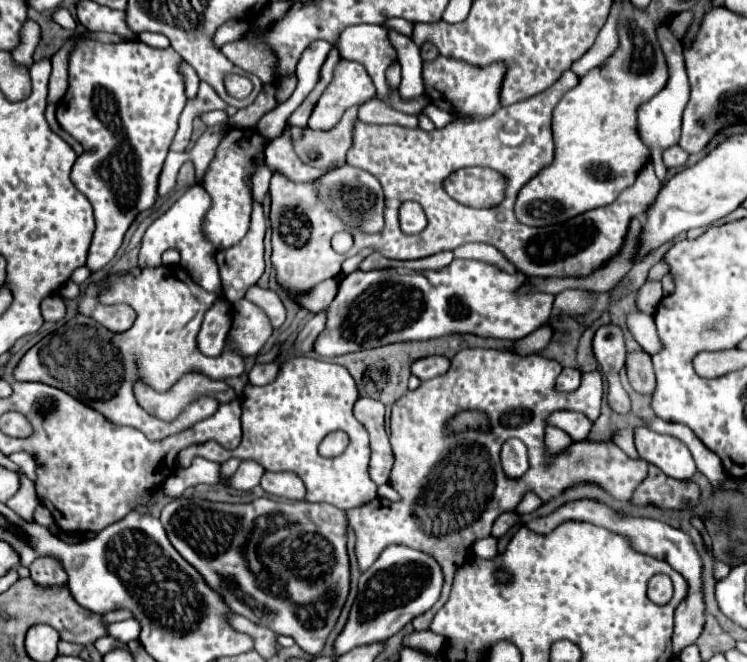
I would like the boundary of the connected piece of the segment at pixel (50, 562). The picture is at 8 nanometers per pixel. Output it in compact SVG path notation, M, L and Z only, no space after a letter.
M39 557L37 561L33 561L29 571L31 571L31 579L39 587L65 585L65 581L67 581L67 575L65 575L61 563L57 559L53 559L53 557Z

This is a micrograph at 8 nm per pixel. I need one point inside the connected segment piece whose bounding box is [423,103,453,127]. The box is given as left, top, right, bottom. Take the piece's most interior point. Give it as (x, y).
(438, 116)

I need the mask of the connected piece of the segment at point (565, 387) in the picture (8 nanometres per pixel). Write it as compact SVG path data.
M563 369L561 375L557 377L555 389L563 393L571 393L581 385L581 371L579 369Z

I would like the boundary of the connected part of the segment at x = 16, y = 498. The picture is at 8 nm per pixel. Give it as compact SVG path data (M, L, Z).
M19 473L19 477L21 477L21 489L7 501L7 505L15 513L19 513L23 519L31 521L31 515L33 515L35 507L39 505L37 495L35 495L35 483L25 473Z

